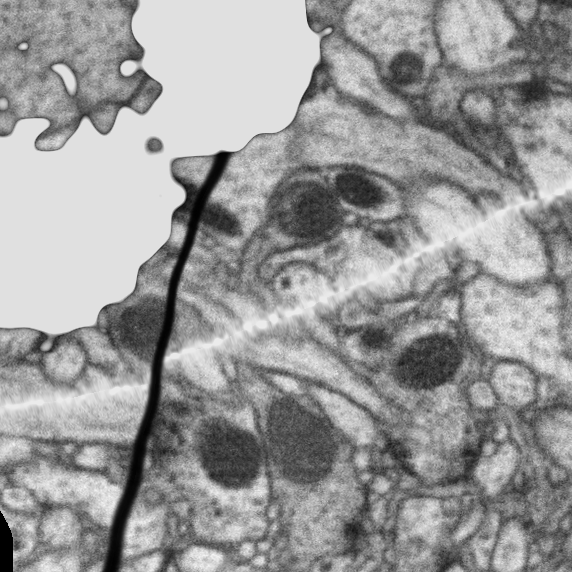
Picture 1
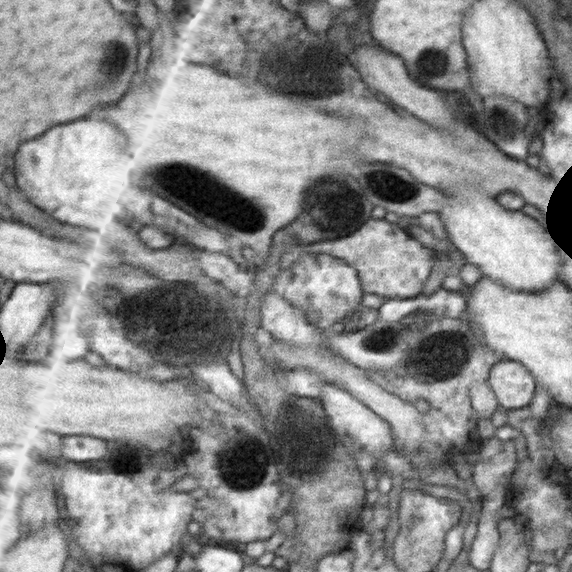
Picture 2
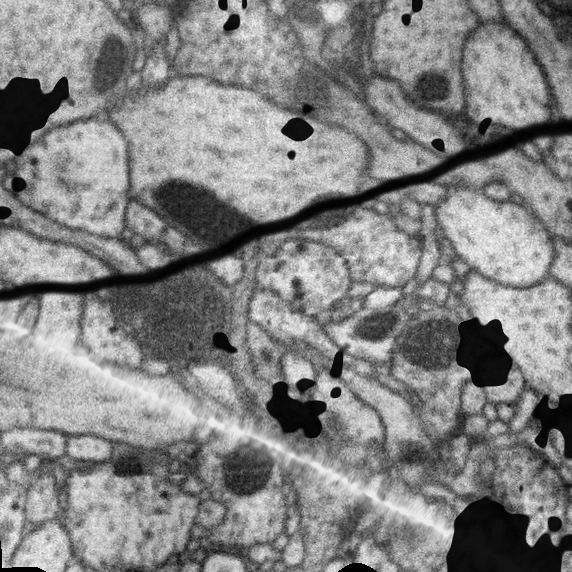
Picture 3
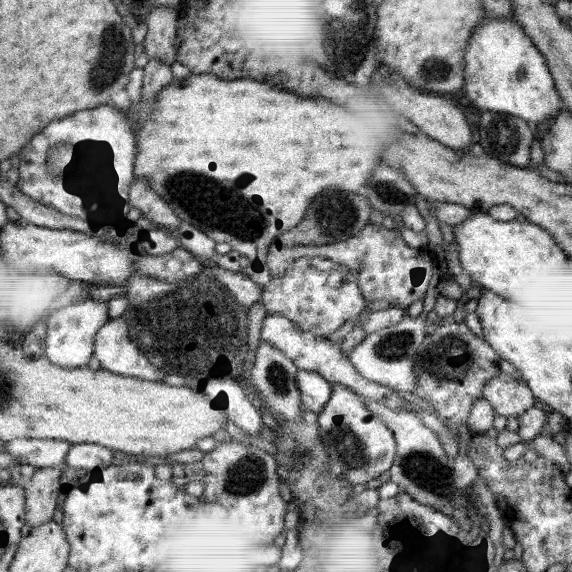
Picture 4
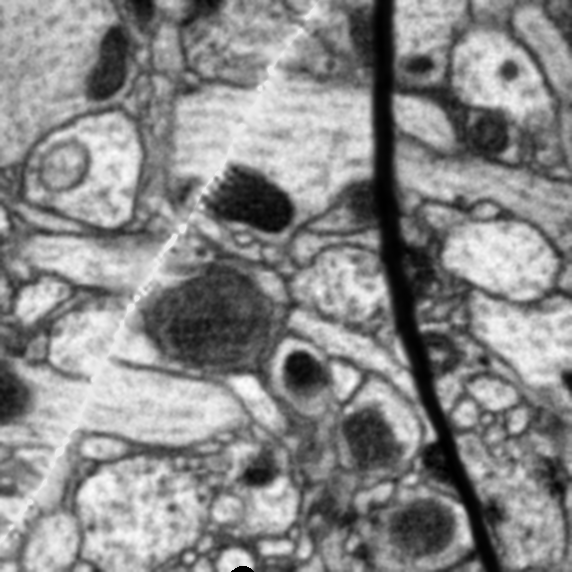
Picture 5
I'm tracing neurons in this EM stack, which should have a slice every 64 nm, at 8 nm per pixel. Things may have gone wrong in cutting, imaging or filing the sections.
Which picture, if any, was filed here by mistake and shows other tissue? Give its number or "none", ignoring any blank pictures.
none

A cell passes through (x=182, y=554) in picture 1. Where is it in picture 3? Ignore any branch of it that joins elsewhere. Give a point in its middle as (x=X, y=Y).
(x=222, y=570)

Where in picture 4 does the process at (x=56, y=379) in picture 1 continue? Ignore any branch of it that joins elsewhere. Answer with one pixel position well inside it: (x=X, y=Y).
(x=70, y=338)

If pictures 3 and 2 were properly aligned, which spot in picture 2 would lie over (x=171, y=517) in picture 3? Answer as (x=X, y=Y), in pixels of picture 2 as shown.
(x=169, y=513)

